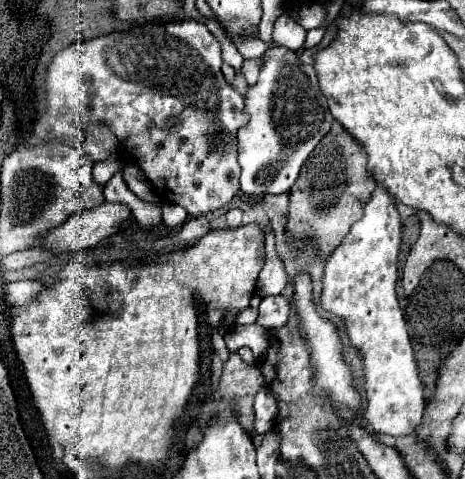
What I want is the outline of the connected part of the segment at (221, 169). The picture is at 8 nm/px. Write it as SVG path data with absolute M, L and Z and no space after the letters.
M194 20L146 24L76 42L60 50L48 66L46 140L82 138L90 120L104 120L116 134L118 148L130 152L162 202L182 206L192 218L218 210L240 188L236 132L246 124L244 98L224 80L220 66L218 40L204 24Z

